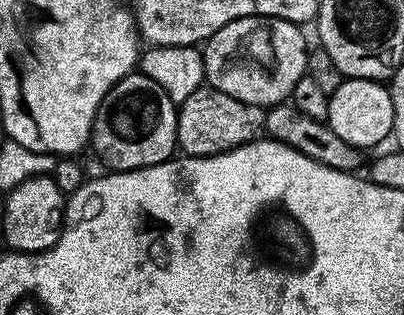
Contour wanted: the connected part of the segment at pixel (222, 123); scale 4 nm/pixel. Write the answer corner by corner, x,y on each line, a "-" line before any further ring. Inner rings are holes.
201,87
190,99
179,102
176,115
176,144
186,157
213,157
253,140
249,106
232,95

